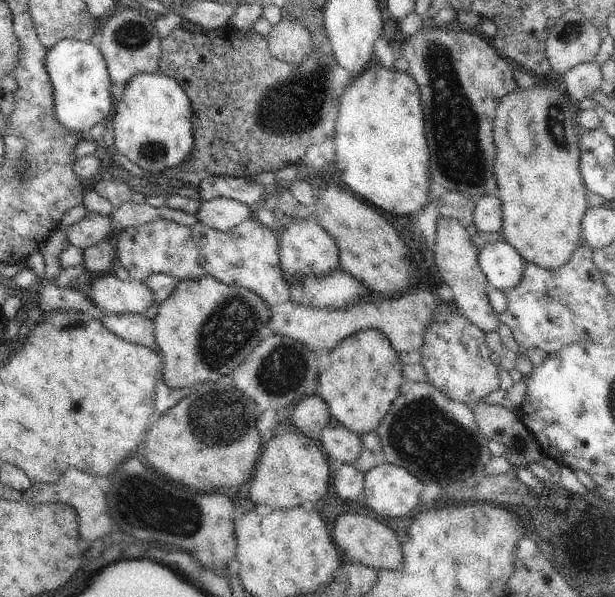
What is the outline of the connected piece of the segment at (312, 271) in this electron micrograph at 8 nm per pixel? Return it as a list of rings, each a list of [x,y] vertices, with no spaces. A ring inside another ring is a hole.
[[[315,219],[289,222],[278,238],[278,250],[282,275],[296,276],[297,272],[305,275],[322,276],[329,270],[339,269],[338,247],[335,240],[320,226]]]

